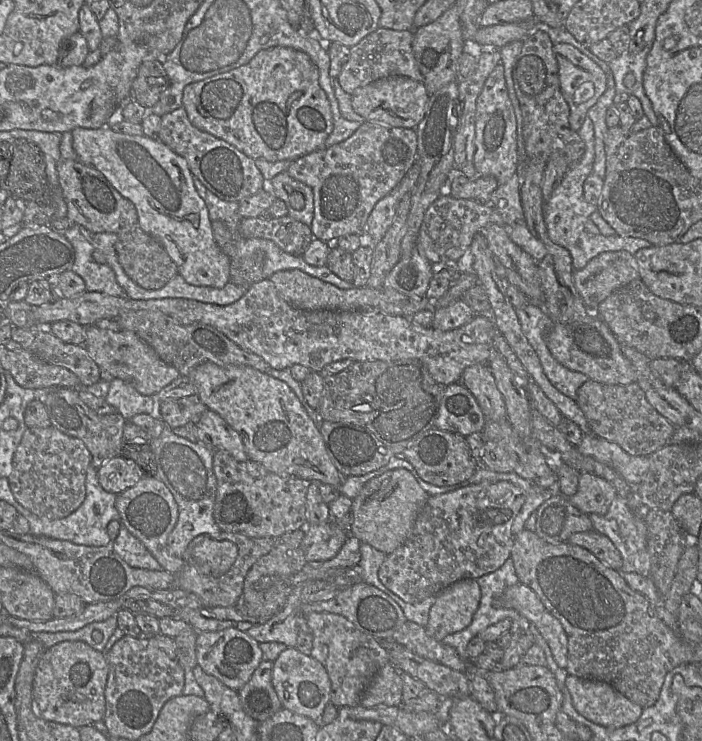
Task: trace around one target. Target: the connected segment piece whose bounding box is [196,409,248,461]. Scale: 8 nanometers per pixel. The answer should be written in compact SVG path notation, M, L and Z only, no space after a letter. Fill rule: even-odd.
M207 409L196 427L199 443L208 448L227 451L238 461L248 460L241 435L215 411Z

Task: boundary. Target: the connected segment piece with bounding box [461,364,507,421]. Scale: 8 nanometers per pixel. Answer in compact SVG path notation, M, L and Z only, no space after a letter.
M475 364L467 367L461 380L476 398L487 420L499 421L506 417L504 398L487 365Z

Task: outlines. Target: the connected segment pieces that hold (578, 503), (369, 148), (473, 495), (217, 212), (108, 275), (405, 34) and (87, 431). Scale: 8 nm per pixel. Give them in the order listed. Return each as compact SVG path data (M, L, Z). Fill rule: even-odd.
M582 472L578 490L569 499L575 507L588 515L605 515L617 496L616 488L610 482L592 473Z
M364 121L348 139L294 160L286 172L294 179L311 187L313 191L314 217L310 228L314 239L334 243L341 236L366 234L367 219L376 203L400 183L416 161L417 134L415 129Z
M484 481L431 495L407 540L382 563L381 581L404 601L417 603L459 580L496 571L511 557L512 525L526 499L524 490L508 481Z
M194 177L194 184L198 194L207 205L211 222L221 221L225 223L231 231L236 233L235 229L241 220L238 213L239 202L229 202L220 199L196 177Z
M71 225L63 232L75 251L75 260L71 270L85 281L87 291L126 297L124 289L116 280L113 269L93 259L92 253L95 248L81 234L78 226L80 225Z
M378 27L350 47L350 59L336 77L342 89L352 95L356 89L390 76L404 76L424 83L412 50L414 30L394 30Z
M53 388L46 396L44 405L51 425L61 432L84 442L92 455L92 465L99 469L106 461L120 456L123 442L123 429L128 422L120 413L100 415L90 409L80 398L76 388Z

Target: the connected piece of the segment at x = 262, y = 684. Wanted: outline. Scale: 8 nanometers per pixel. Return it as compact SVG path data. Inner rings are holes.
M263 659L250 680L238 693L244 711L263 721L283 708L272 684L273 662Z

